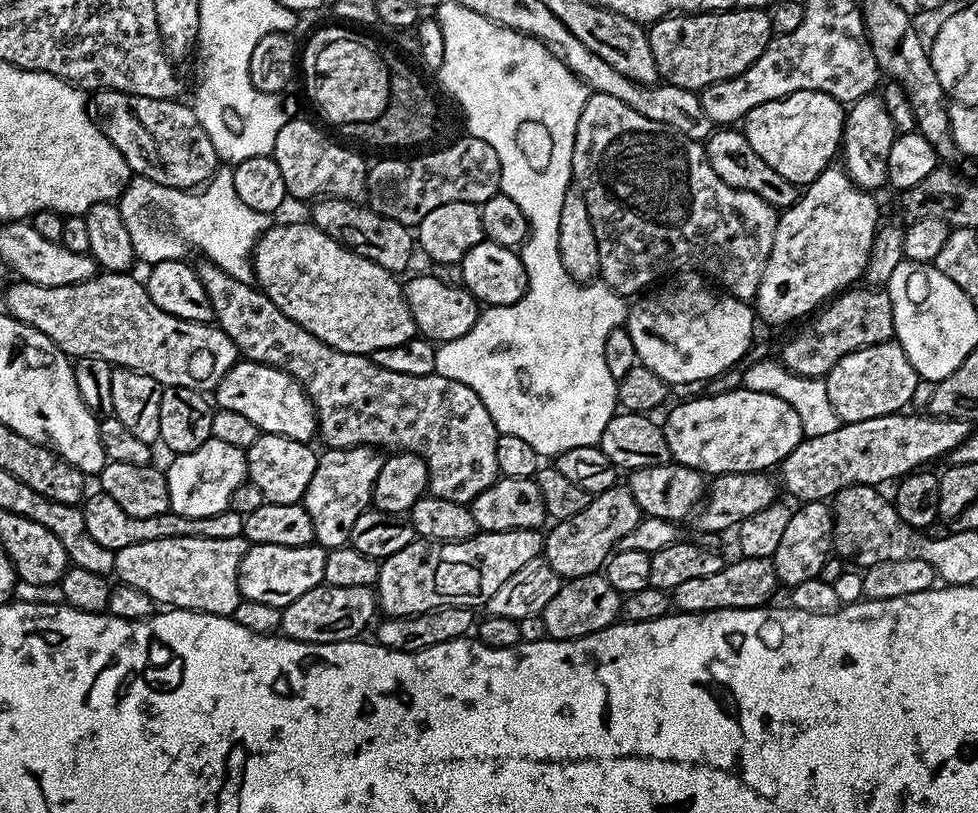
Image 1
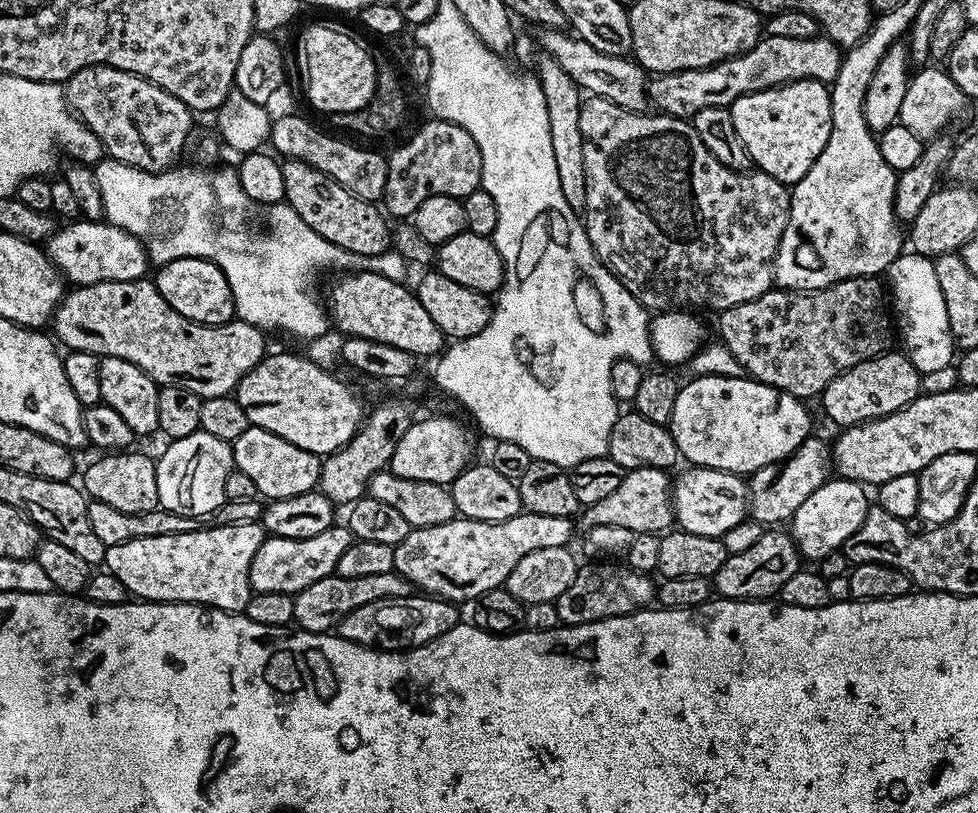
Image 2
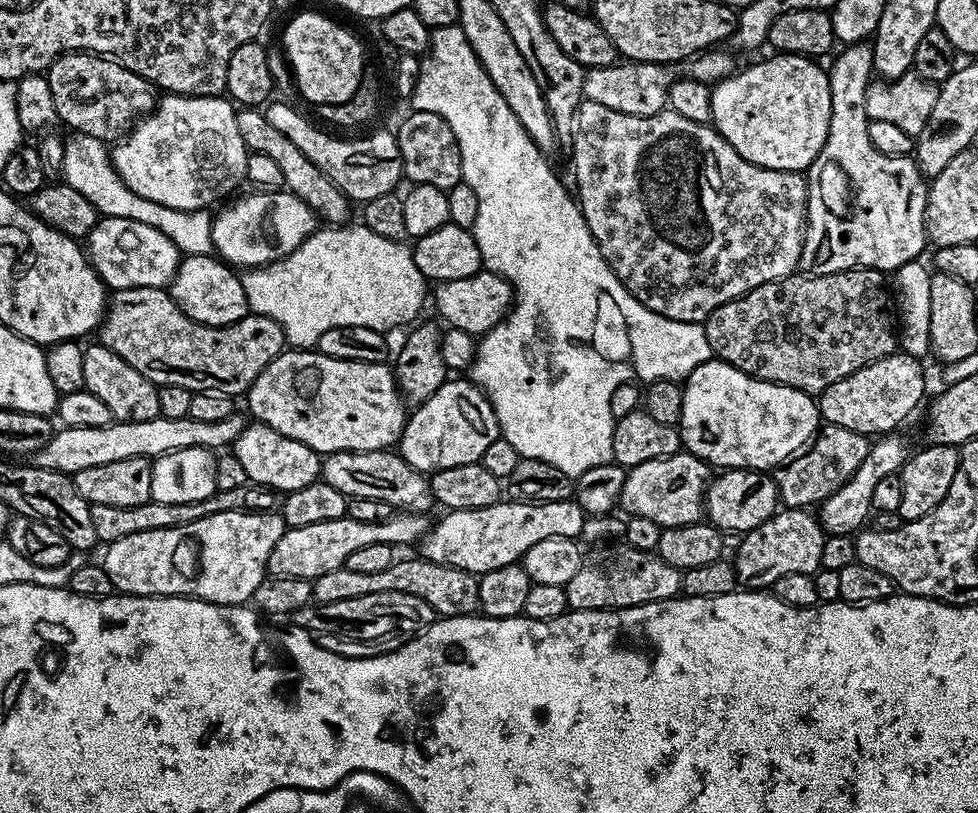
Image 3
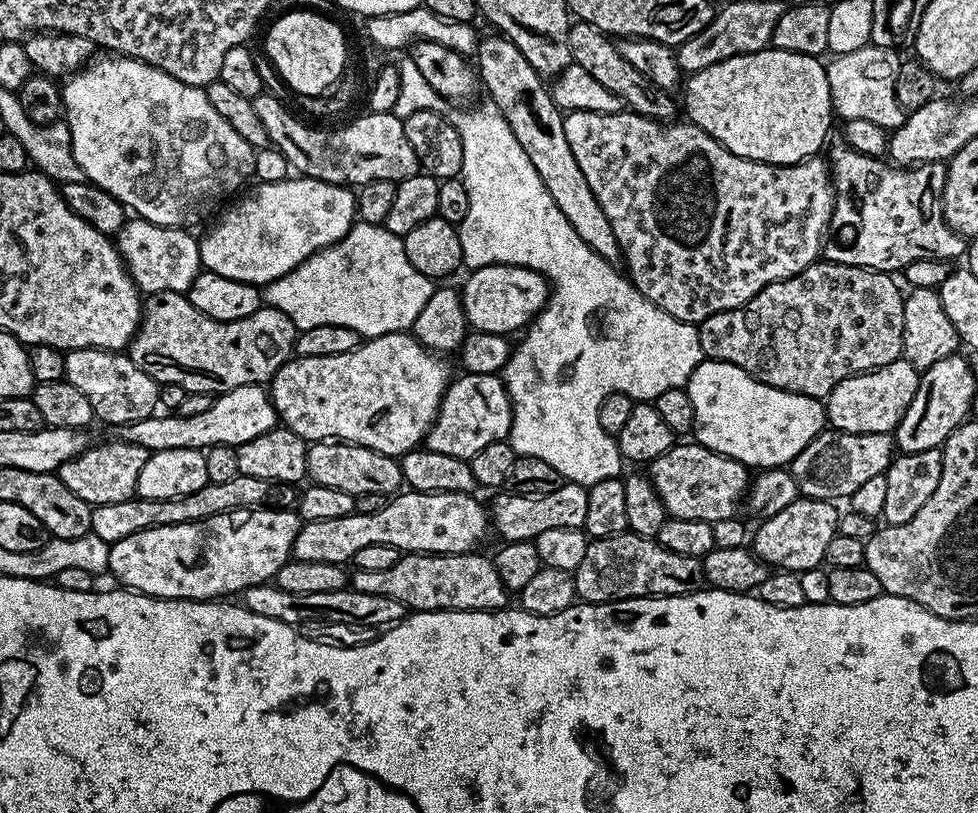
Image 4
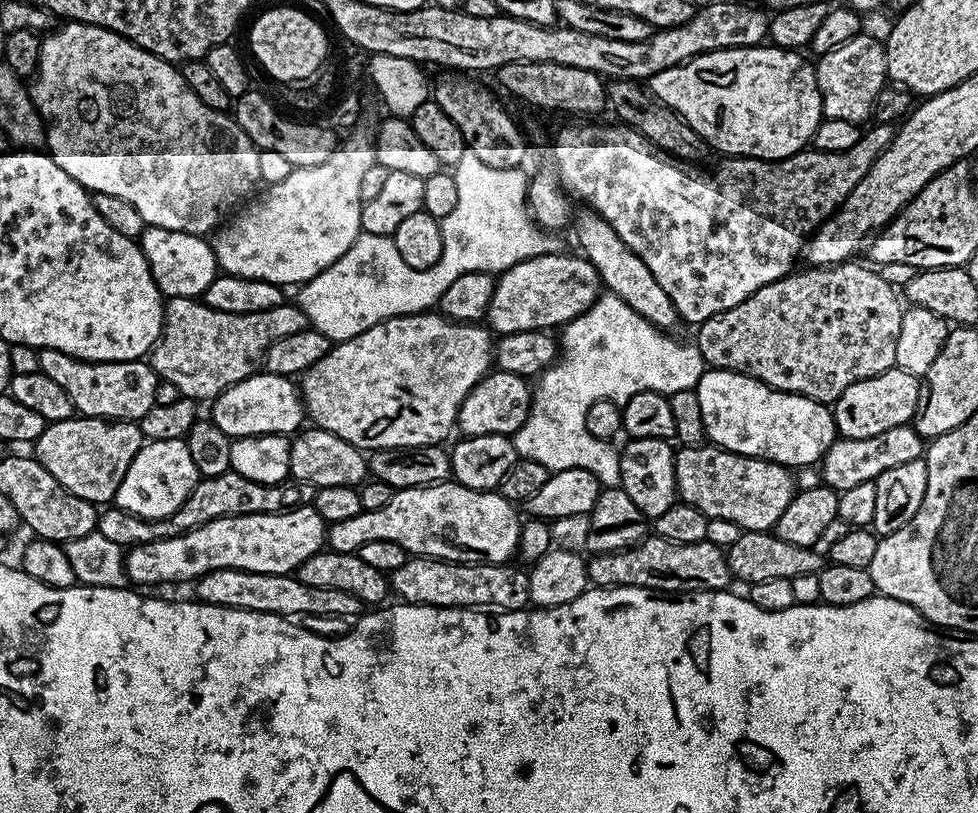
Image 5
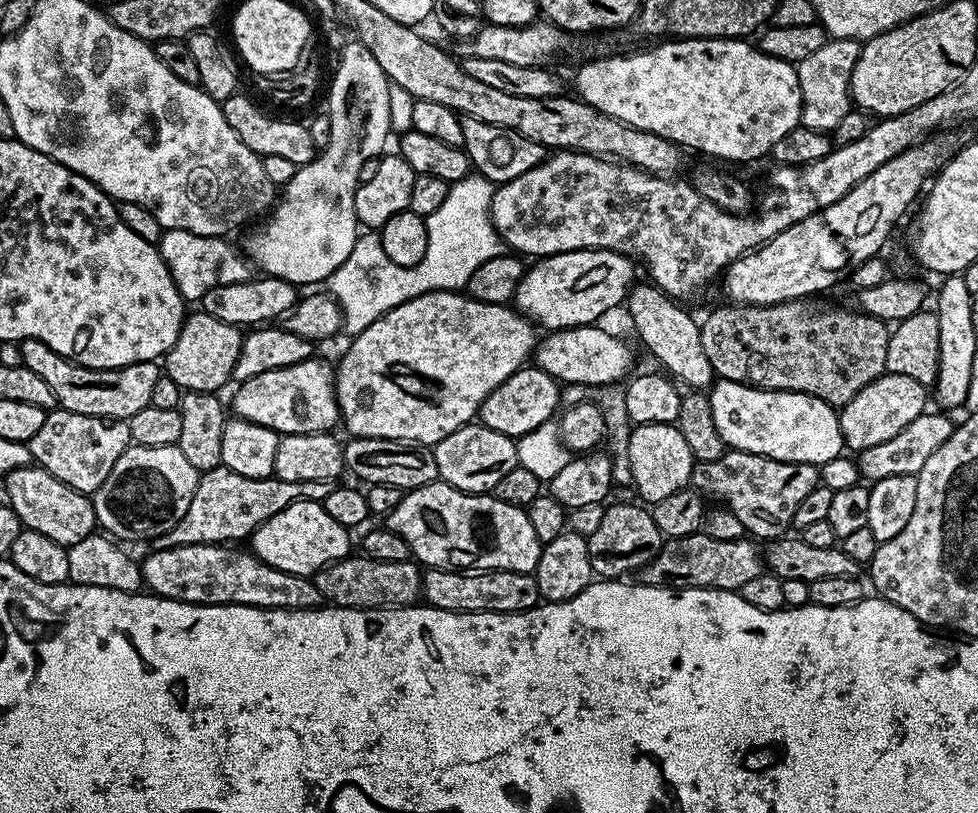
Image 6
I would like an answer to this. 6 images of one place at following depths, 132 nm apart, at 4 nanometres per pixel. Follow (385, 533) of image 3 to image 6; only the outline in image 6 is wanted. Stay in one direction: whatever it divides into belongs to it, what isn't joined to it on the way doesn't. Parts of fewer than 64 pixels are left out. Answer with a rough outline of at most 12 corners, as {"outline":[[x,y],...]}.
{"outline":[[443,482],[386,527],[428,568],[535,573],[525,509]]}

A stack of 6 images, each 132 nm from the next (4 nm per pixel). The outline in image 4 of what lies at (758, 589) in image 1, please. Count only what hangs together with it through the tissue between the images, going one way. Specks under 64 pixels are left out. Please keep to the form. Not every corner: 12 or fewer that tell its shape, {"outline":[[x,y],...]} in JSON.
{"outline":[[797,498],[750,536],[759,560],[808,574],[840,527],[831,500]]}

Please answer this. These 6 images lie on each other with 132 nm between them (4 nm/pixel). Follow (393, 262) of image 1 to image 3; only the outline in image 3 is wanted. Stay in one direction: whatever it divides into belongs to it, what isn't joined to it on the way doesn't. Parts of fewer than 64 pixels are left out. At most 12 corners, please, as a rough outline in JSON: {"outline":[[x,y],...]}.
{"outline":[[237,111],[249,153],[282,169],[284,188],[325,225],[349,223],[341,188],[265,118]]}

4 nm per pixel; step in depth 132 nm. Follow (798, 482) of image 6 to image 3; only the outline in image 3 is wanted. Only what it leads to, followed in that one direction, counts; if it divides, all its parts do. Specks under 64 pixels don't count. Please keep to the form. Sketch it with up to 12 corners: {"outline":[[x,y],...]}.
{"outline":[[678,451],[627,469],[619,507],[699,524],[710,468]]}

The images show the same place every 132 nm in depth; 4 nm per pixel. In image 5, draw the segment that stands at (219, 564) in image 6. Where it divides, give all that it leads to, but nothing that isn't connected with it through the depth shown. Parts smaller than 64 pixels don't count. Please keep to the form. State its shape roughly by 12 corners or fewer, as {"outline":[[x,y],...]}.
{"outline":[[227,568],[195,581],[195,599],[296,616],[352,616],[366,608],[342,590],[295,575]]}

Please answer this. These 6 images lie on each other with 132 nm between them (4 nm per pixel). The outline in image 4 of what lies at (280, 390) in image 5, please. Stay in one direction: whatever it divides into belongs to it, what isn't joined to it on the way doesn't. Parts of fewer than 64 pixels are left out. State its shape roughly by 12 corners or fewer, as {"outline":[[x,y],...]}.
{"outline":[[267,387],[219,393],[202,414],[153,414],[115,439],[162,450],[239,448],[277,427]]}

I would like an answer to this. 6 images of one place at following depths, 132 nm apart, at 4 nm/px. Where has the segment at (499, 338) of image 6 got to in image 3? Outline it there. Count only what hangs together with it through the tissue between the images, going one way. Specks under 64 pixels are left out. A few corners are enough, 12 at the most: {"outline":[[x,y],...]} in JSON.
{"outline":[[285,350],[254,378],[259,423],[321,454],[399,445],[387,363]]}

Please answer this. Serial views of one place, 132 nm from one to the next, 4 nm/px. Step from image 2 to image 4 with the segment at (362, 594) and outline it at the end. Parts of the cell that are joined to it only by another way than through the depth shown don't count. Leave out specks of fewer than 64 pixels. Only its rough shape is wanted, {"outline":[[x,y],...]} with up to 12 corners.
{"outline":[[410,552],[356,570],[351,591],[412,612],[510,604],[487,555]]}

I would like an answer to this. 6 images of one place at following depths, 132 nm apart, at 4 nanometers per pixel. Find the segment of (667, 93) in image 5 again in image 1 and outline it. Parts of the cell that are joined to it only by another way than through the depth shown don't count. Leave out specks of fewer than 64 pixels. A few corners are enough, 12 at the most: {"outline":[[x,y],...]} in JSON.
{"outline":[[825,92],[754,106],[754,154],[807,186],[837,159],[846,108]]}

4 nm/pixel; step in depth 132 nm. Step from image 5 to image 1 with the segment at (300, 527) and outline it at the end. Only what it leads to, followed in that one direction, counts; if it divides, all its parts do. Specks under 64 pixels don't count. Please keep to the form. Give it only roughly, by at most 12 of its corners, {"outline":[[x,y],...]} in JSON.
{"outline":[[238,538],[116,551],[115,579],[157,605],[231,616]]}

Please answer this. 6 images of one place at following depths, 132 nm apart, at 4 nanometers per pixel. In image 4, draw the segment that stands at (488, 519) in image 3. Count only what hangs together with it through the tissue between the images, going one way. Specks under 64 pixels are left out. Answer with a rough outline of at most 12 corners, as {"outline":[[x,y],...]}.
{"outline":[[588,488],[554,494],[508,490],[490,503],[500,540],[535,540],[542,530],[583,529]]}

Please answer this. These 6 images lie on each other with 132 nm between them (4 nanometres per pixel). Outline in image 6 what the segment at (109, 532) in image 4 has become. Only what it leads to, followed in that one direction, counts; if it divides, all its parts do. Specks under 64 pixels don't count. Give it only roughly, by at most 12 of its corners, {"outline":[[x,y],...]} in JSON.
{"outline":[[223,466],[197,479],[182,522],[153,549],[231,545],[334,480],[246,478]]}

